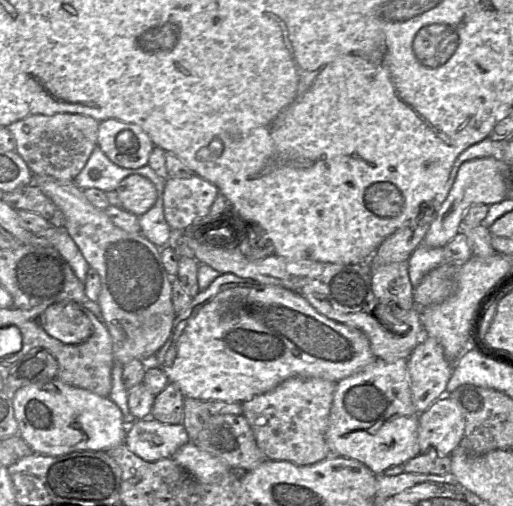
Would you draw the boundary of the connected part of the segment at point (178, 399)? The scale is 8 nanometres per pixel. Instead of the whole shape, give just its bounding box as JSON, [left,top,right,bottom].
[151,383,184,424]

